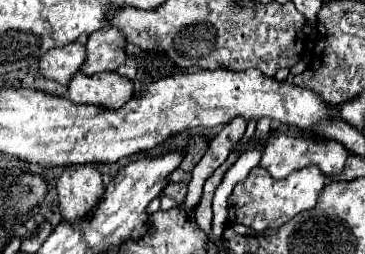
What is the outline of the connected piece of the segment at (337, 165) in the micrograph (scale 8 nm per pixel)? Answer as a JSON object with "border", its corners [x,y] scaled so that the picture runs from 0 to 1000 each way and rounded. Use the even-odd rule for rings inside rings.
{"border":[[[764,524],[764,531],[742,539],[742,555],[732,563],[710,650],[726,657],[742,681],[742,697],[753,697],[753,705],[781,705],[803,673],[847,657],[847,650],[863,650],[896,697],[912,697],[912,689],[929,689],[945,665],[951,618],[956,618],[956,594],[923,555],[841,555],[836,539],[792,539],[792,531]]]}

